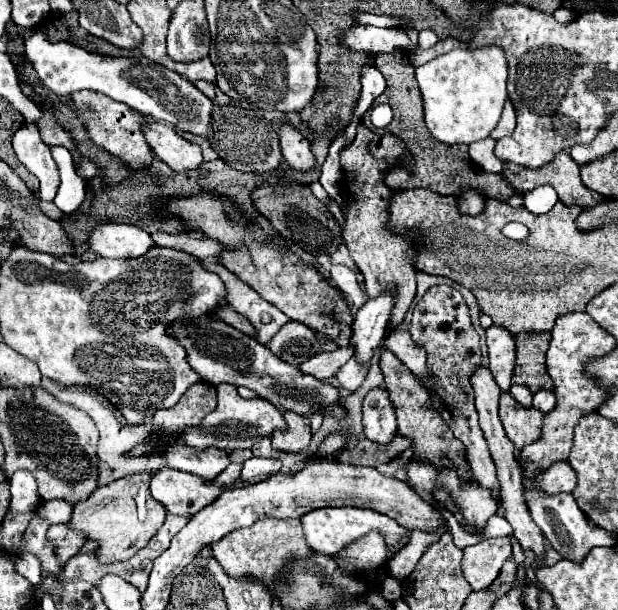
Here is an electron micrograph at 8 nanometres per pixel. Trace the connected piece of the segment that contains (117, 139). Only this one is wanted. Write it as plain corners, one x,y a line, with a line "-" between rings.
78,91
78,93
70,95
70,107
76,113
76,117
82,121
82,125
94,145
98,145
106,153
122,159
126,163
126,167
130,167
134,171
150,169
156,155
154,155
154,151
150,151
150,145
146,143
146,135
142,129
142,125
148,123
150,117
146,117
140,111
134,111
134,109
126,107
124,103
118,103
102,93
96,93
96,91

